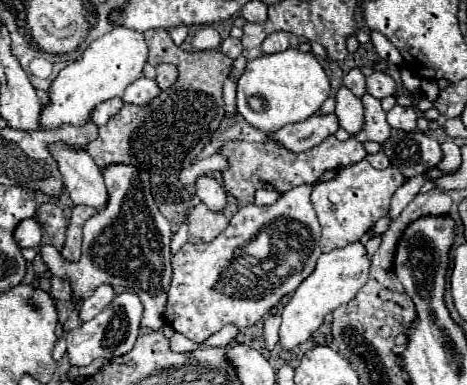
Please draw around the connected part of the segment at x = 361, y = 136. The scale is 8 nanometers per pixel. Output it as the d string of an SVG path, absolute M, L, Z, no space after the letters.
M364 94L362 104L364 104L364 126L360 132L354 134L354 138L358 142L370 142L372 140L372 142L384 144L390 138L392 128L386 122L386 114L380 106L380 100L370 96L370 94Z

